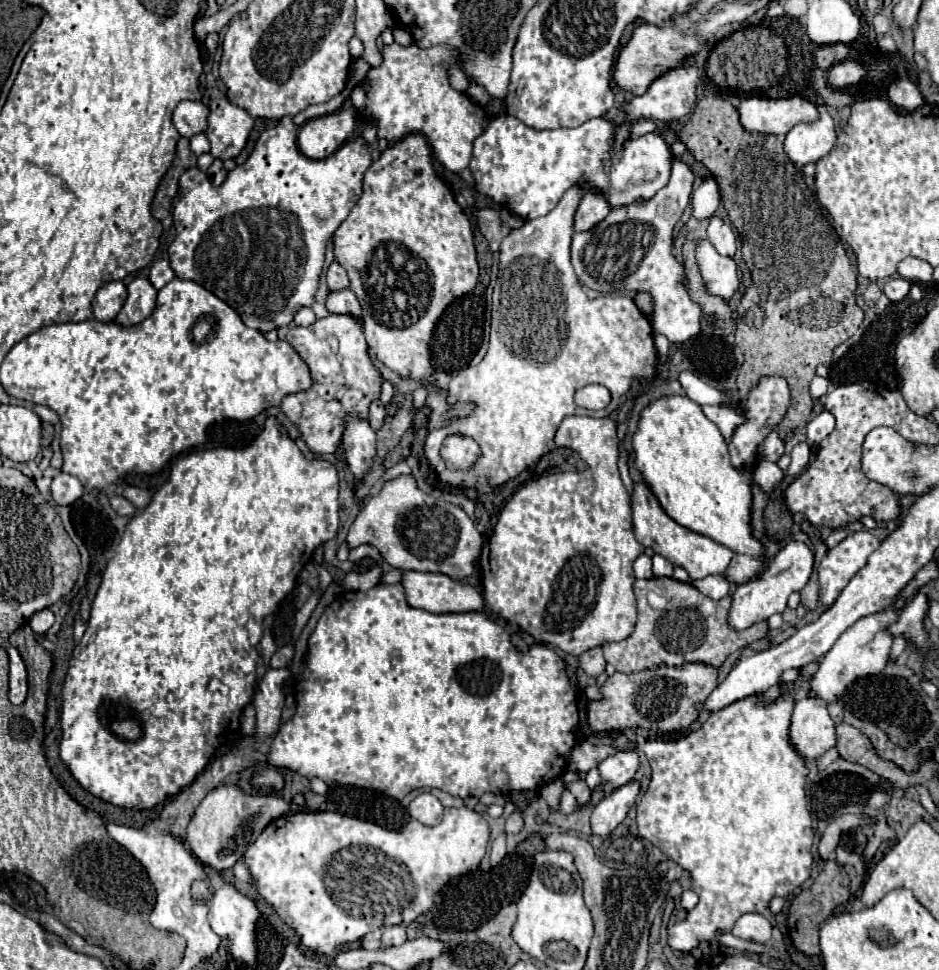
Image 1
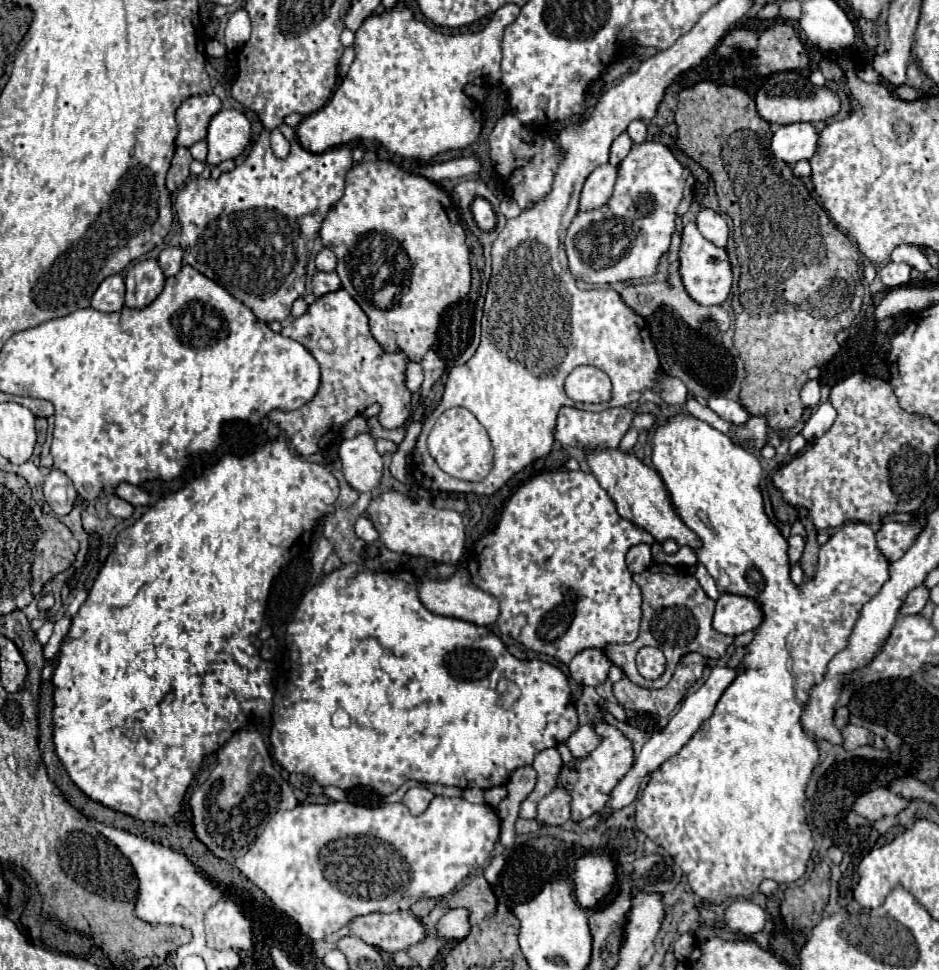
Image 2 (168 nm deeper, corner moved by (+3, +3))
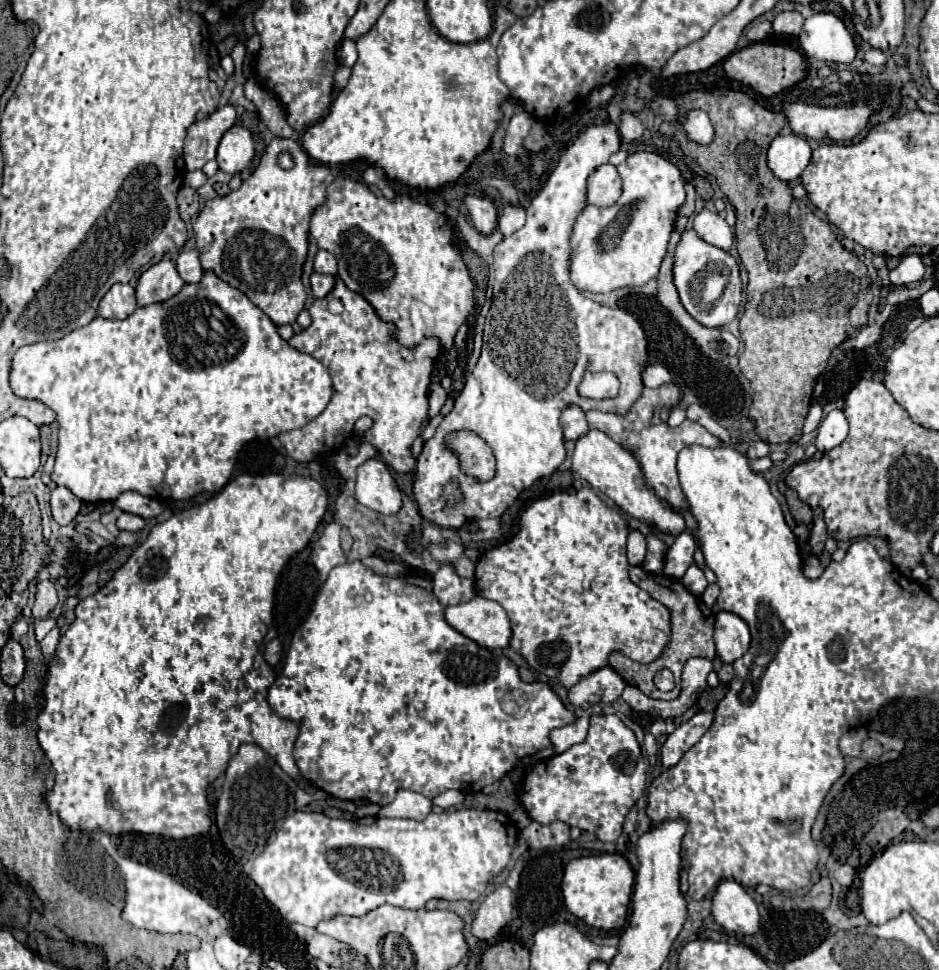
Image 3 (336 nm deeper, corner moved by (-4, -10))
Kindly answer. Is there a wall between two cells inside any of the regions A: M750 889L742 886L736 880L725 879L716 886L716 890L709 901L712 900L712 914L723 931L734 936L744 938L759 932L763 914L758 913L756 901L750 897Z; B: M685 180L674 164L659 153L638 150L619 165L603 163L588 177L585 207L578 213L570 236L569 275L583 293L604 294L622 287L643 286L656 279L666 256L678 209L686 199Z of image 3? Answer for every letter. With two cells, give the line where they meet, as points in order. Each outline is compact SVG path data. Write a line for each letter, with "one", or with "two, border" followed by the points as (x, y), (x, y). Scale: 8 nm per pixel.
A: one
B: two, border (616, 166), (621, 181), (621, 192), (617, 199), (608, 206), (587, 203)

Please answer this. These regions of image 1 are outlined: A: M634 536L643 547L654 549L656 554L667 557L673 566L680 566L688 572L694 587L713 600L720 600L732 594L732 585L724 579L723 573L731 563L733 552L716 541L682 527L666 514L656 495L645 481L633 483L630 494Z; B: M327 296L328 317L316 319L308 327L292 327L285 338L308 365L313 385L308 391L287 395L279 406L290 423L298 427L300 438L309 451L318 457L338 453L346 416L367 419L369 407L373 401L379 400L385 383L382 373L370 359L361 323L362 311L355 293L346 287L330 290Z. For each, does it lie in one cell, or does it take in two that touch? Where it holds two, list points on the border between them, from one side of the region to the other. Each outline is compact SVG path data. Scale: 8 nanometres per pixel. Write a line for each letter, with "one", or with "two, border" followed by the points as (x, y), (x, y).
A: two, border (722, 576), (720, 574), (708, 574), (693, 582)
B: two, border (330, 314), (349, 313), (360, 318)

